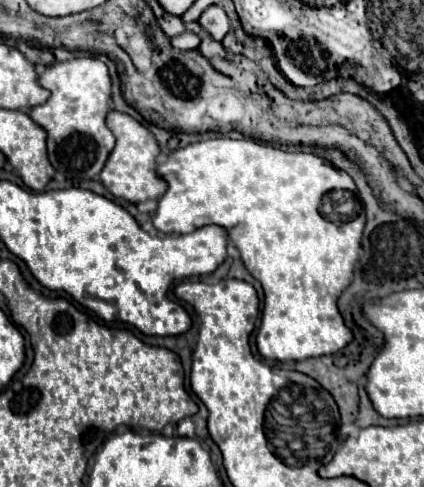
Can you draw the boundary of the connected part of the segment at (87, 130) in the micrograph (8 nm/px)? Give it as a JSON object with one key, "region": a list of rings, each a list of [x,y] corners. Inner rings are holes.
{"region":[[[94,57],[54,63],[40,75],[40,85],[52,95],[46,103],[34,107],[30,117],[48,131],[50,163],[68,179],[98,179],[110,151],[114,149],[114,135],[106,127],[112,93],[108,67]]]}

